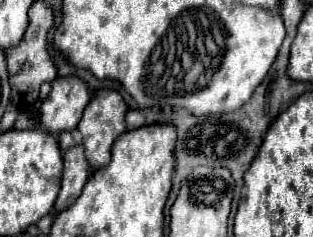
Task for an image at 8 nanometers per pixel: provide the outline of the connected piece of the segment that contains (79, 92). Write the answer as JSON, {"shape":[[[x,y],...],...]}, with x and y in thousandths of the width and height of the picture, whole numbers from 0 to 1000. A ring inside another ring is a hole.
{"shape":[[[185,325],[166,350],[160,401],[134,426],[128,511],[160,561],[243,544],[262,468],[288,426],[281,359],[249,325]]]}

